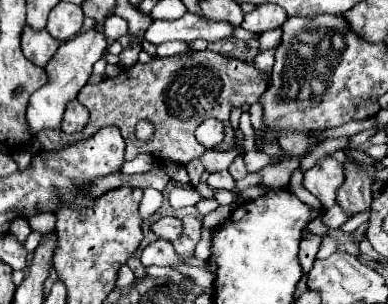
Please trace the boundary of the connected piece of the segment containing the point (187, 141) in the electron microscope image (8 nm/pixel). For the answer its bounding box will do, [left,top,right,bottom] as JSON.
[37,51,269,165]

